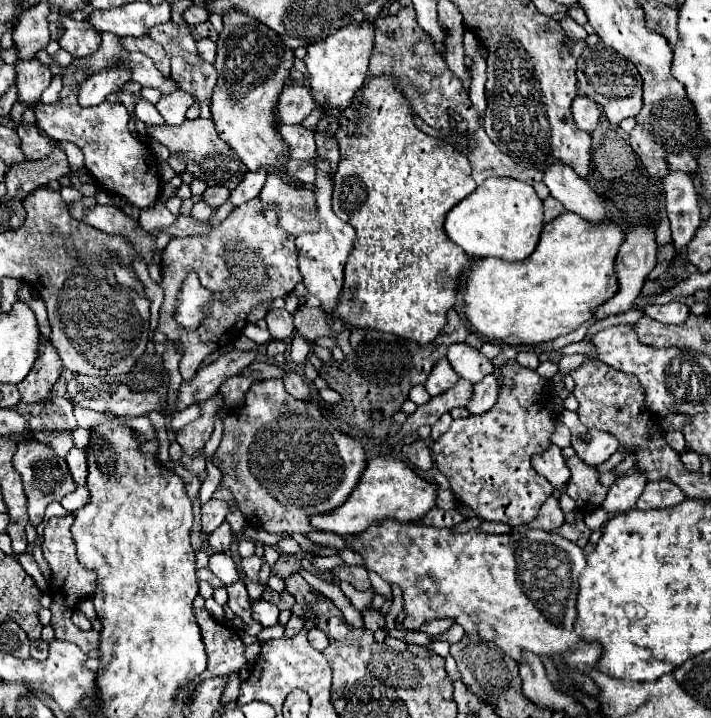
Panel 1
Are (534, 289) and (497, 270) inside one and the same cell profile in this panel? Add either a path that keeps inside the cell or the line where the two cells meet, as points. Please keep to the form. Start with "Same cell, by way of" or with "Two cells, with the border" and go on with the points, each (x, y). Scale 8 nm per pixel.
Same cell, by way of (516, 285)

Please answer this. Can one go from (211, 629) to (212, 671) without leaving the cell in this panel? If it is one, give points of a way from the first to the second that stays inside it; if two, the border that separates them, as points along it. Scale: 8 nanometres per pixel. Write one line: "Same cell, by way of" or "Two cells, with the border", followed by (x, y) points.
Same cell, by way of (219, 633), (216, 658)

